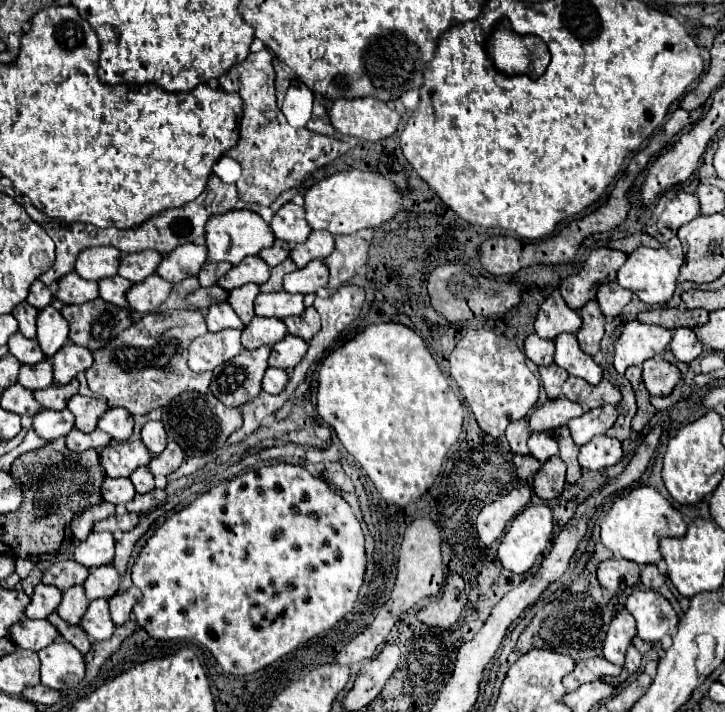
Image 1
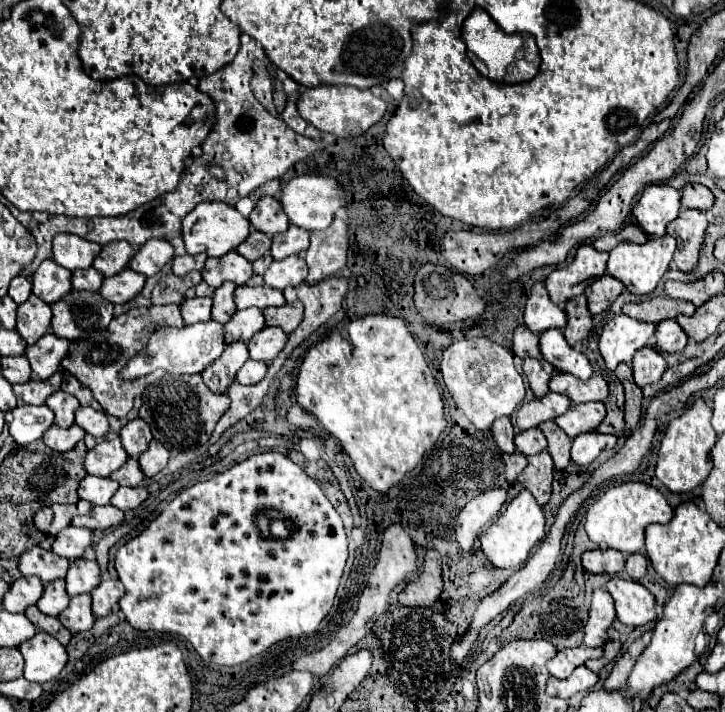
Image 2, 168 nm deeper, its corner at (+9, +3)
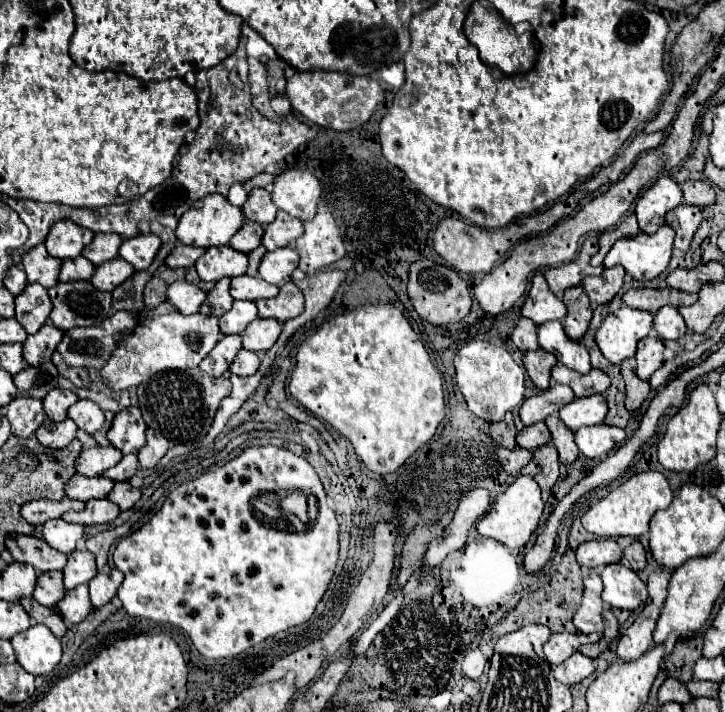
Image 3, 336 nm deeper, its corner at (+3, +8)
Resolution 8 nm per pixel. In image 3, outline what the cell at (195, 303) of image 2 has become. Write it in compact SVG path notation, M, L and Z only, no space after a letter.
M173 282L167 288L167 298L179 308L181 314L195 314L207 300L207 294L189 282Z

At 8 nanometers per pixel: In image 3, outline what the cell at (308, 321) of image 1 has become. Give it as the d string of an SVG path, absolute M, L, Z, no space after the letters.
M287 282L285 286L281 286L279 296L269 300L257 300L255 304L261 318L277 318L281 322L287 322L293 316L299 316L299 312L305 308L305 298L293 282Z

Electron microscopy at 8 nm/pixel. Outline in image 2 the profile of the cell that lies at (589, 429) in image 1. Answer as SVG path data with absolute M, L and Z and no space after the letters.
M595 401L595 403L581 403L581 405L571 405L567 413L559 415L555 421L557 425L573 439L581 433L595 431L599 423L605 417L605 405Z

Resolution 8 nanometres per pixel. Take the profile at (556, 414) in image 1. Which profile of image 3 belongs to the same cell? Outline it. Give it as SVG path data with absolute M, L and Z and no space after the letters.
M553 384L549 390L545 390L541 394L535 394L535 396L531 396L531 398L527 398L523 402L523 406L519 410L521 422L525 426L531 426L535 422L541 422L547 416L557 414L565 404L569 404L573 400L575 400L575 394L573 394L571 388Z

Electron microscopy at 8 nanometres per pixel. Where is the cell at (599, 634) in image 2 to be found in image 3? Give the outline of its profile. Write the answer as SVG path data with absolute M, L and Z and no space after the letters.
M585 570L583 574L583 582L585 582L585 592L583 592L583 604L577 610L573 624L577 626L579 632L583 634L591 634L603 632L603 610L605 610L605 602L601 600L601 576L597 570Z

